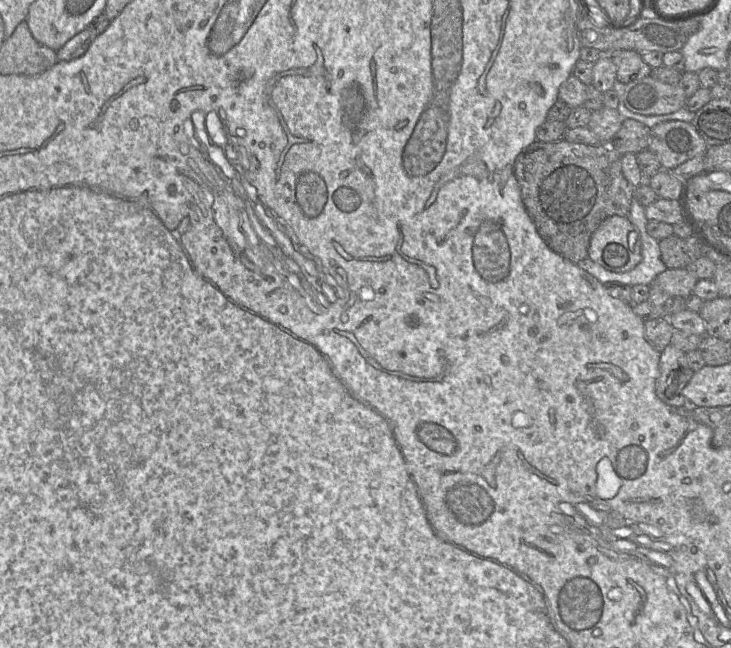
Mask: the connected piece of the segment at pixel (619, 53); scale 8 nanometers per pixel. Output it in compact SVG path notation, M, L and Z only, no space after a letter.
M612 50L603 54L609 54L609 58L616 66L618 84L628 84L651 74L652 68L642 60L643 53L633 50Z

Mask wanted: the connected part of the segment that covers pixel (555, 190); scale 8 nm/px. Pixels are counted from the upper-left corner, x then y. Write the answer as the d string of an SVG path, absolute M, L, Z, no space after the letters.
M562 139L555 142L533 142L515 159L514 175L528 215L549 248L572 263L577 264L588 258L591 236L605 219L612 216L627 217L629 214L635 187L622 173L622 155L608 144L590 146Z

